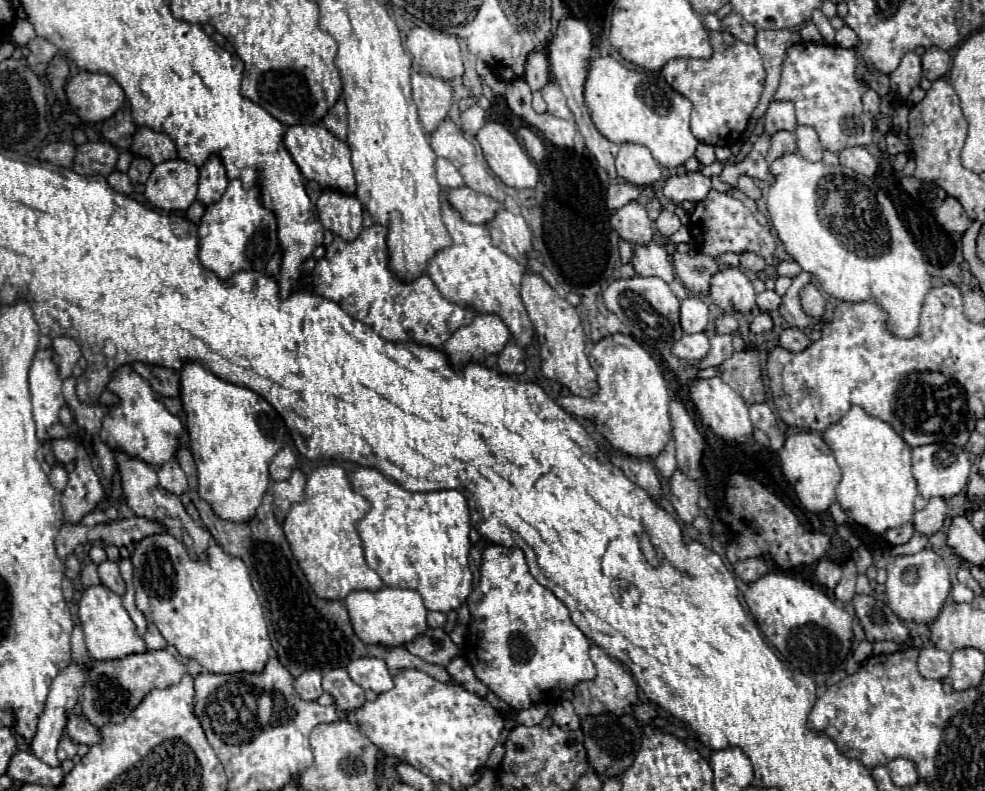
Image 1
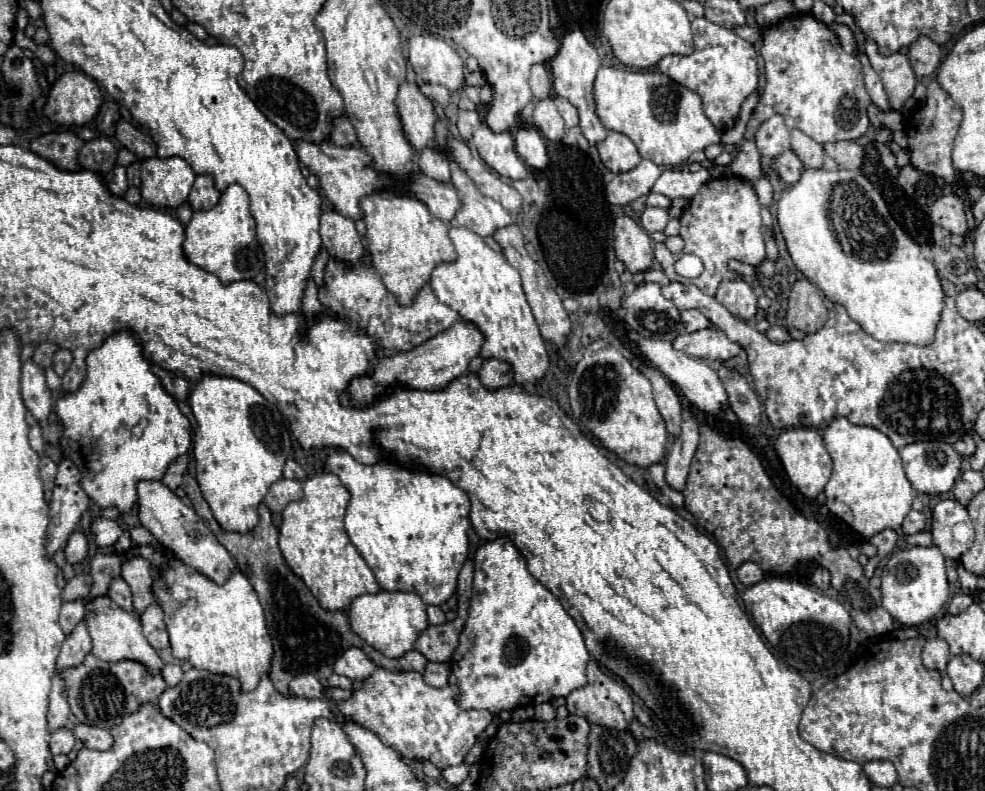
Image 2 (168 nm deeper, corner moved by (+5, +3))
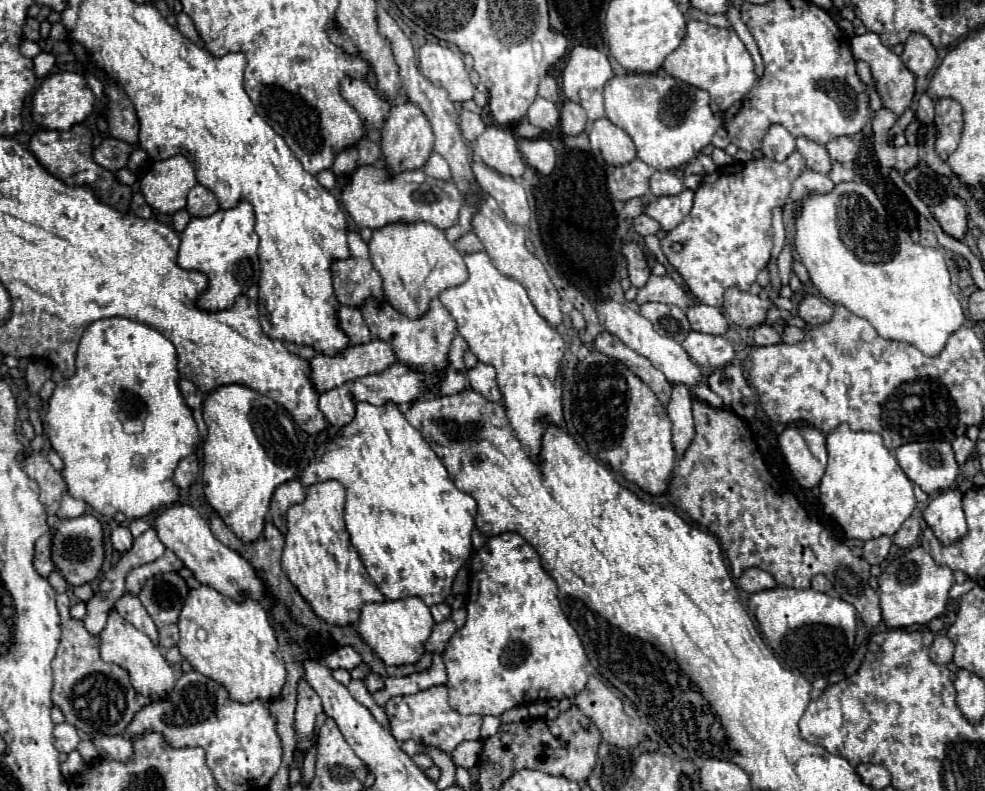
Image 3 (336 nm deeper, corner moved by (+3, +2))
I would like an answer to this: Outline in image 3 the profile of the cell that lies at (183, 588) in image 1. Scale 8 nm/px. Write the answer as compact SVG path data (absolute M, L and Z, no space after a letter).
M199 586L197 590L191 590L185 600L185 606L179 616L179 630L181 630L181 638L179 638L177 646L181 650L181 656L197 672L219 682L227 690L231 700L247 704L253 700L271 702L271 700L279 698L279 690L285 684L287 672L283 666L283 656L279 654L279 644L277 644L273 626L269 622L269 616L261 608L259 602L255 602L255 600L233 602L231 598L213 590L211 586Z

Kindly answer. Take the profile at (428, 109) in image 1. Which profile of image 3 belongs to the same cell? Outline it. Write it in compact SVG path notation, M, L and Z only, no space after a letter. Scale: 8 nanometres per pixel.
M405 102L401 106L393 106L383 128L381 128L381 152L385 160L385 168L391 176L407 172L407 170L419 170L425 166L427 158L433 152L433 132L431 124L421 112L419 106L413 102Z

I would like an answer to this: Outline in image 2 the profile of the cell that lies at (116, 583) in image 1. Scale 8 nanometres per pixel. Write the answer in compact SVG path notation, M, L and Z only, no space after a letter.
M115 577L113 581L111 581L111 585L109 585L109 593L107 593L121 609L125 609L125 611L133 611L133 607L131 607L131 591L129 591L129 585L121 579L121 577Z

